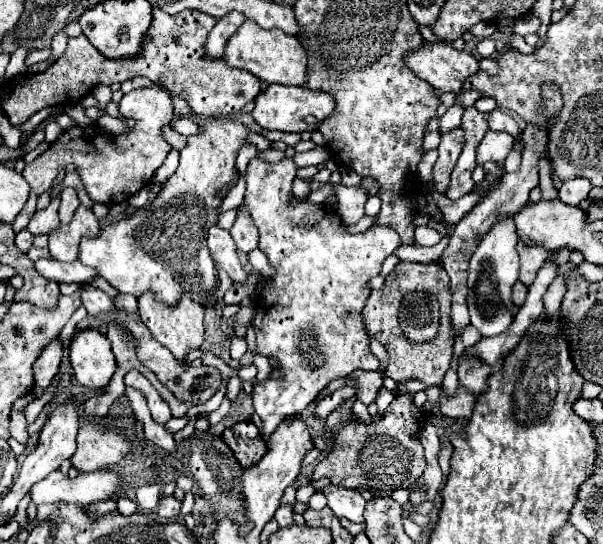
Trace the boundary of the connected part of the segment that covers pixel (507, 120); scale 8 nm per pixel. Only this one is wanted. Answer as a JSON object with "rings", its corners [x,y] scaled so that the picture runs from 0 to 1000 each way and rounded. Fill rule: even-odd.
{"rings":[[[823,200],[823,204],[813,208],[813,222],[809,226],[813,226],[813,237],[819,237],[819,241],[839,241],[839,244],[846,244],[856,256],[852,274],[866,285],[866,241],[862,241],[859,226],[842,208]]]}

